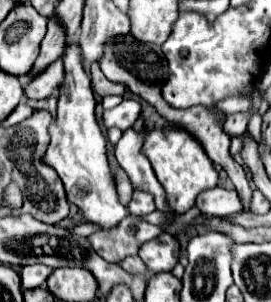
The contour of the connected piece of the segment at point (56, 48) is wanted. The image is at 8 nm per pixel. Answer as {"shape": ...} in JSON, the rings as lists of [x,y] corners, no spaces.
{"shape":[[[50,18],[48,32],[40,44],[40,54],[38,54],[32,70],[26,76],[34,78],[42,70],[46,70],[46,66],[50,66],[54,60],[58,60],[64,54],[64,50],[66,50],[66,34],[64,34],[62,26],[56,22],[56,18]]]}

